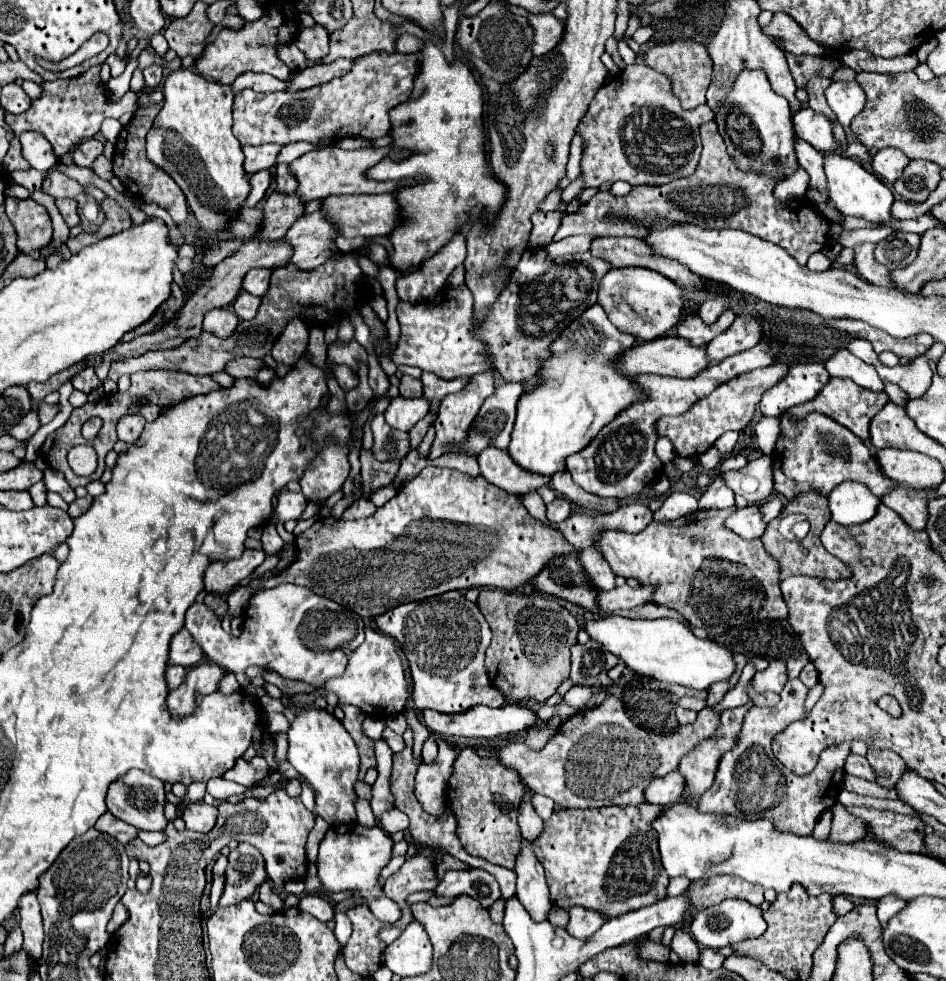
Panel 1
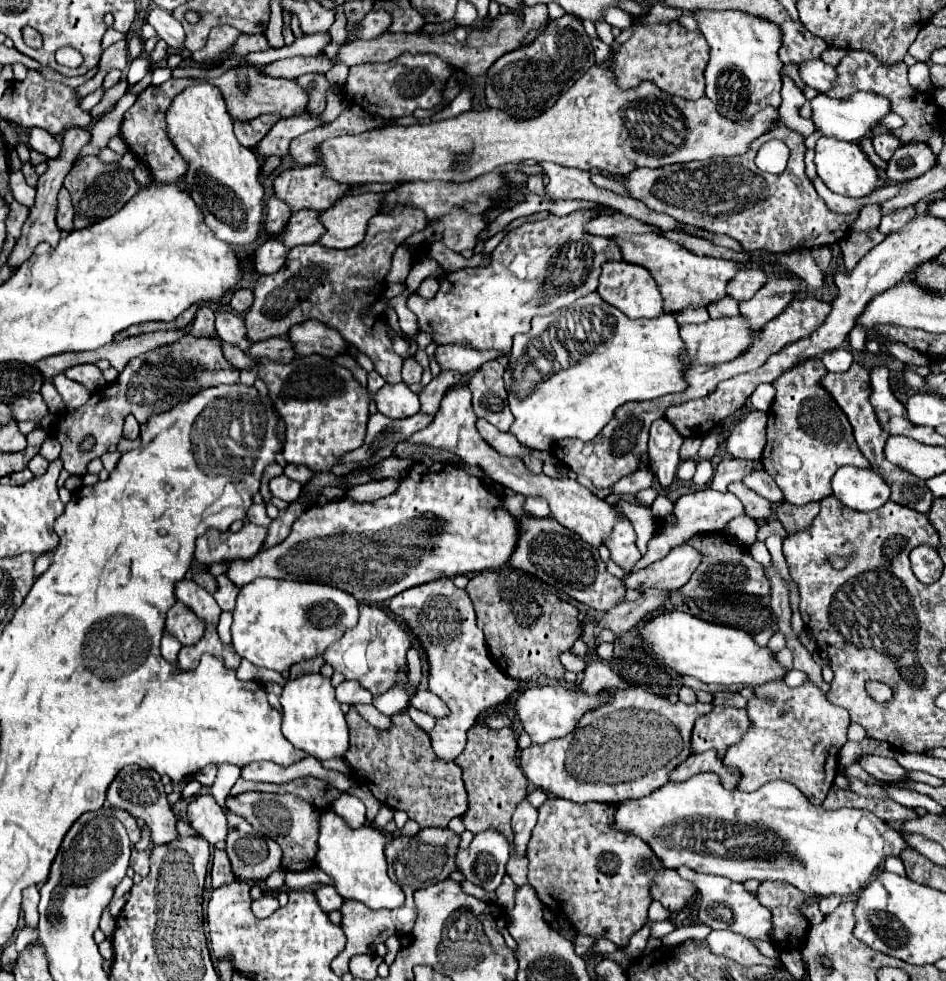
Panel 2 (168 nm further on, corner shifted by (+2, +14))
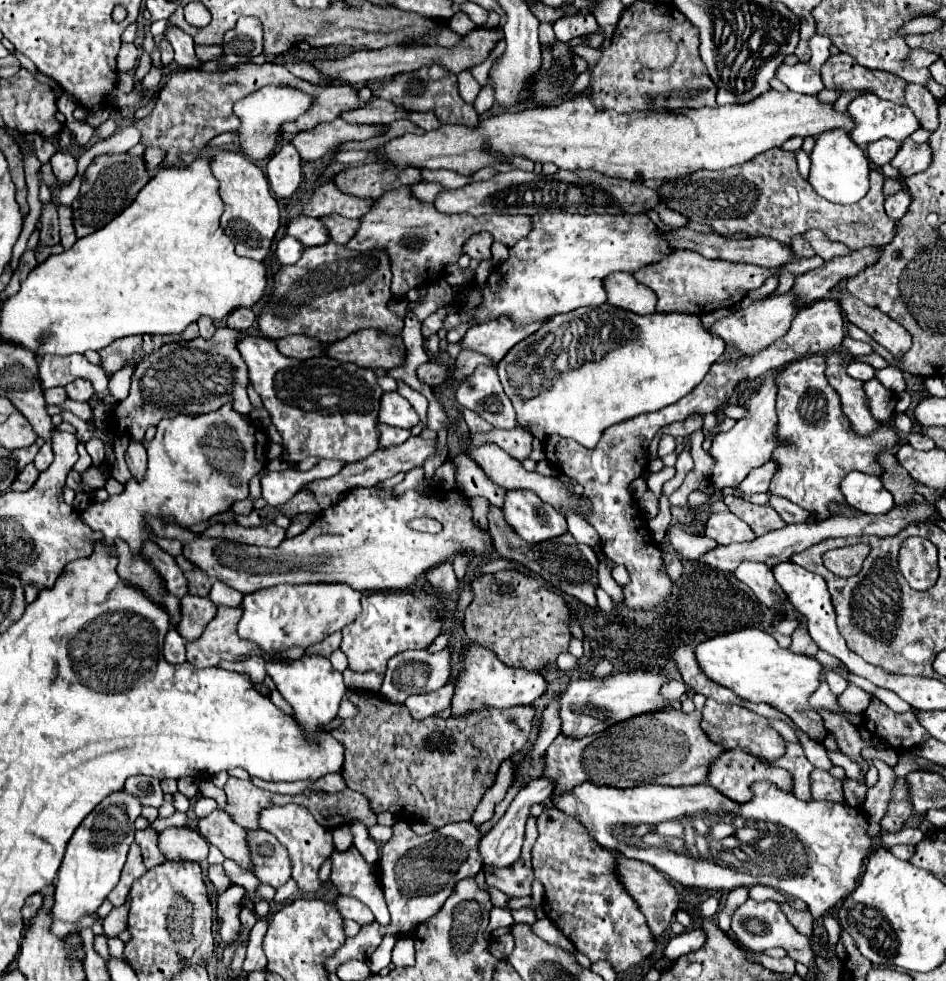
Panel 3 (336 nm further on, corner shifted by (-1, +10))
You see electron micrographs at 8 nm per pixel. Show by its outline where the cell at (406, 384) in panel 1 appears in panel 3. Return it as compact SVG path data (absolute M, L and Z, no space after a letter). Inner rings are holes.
M426 362L426 364L418 366L416 374L418 374L420 382L428 384L430 388L436 388L438 384L444 382L444 378L448 376L448 370L446 370L446 366L442 366L438 362Z

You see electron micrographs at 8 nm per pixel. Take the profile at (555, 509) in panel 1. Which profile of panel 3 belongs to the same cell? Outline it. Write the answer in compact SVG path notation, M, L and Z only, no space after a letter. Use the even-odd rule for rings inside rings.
M512 490L506 494L504 516L518 536L530 544L568 532L566 518L528 490Z

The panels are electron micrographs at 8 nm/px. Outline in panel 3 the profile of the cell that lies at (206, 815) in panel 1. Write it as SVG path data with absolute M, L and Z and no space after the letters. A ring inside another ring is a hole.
M214 810L212 814L198 820L200 834L214 846L220 848L220 852L226 858L236 860L244 870L250 870L250 856L248 846L244 840L244 828L238 826L226 812Z

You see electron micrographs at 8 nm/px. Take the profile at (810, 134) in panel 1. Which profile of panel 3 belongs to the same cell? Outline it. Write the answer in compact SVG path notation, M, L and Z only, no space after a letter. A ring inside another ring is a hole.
M862 94L854 98L848 104L848 114L854 120L850 138L860 148L884 136L902 142L920 128L910 108L894 104L890 100L882 100L874 94Z

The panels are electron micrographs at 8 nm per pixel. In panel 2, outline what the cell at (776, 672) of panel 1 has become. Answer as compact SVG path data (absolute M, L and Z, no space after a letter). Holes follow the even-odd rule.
M789 670L787 672L787 686L791 688L797 688L797 686L803 686L807 682L807 674L805 672L799 672L799 670Z

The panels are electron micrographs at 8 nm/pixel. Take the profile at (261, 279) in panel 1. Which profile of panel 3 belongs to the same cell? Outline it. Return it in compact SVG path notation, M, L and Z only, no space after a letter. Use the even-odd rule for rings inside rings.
M284 236L284 238L276 244L276 260L278 260L282 266L294 264L294 262L298 262L298 258L302 256L302 250L304 250L304 246L302 246L296 238Z

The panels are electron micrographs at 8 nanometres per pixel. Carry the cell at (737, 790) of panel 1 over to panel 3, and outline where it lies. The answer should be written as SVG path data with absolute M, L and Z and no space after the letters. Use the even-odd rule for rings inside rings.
M786 740L786 754L776 760L762 760L770 766L780 766L792 774L792 790L798 798L810 802L812 800L812 788L810 788L810 774L814 770L812 762L806 758L804 748L800 742L788 742Z

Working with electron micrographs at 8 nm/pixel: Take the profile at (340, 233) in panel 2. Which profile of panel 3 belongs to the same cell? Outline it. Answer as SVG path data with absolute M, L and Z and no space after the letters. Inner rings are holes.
M408 186L398 190L386 192L378 198L370 210L360 218L360 228L350 238L346 248L366 252L366 250L380 250L386 248L390 254L392 264L392 294L406 296L410 288L416 288L426 282L436 282L444 274L444 266L458 262L462 244L478 232L490 232L494 240L514 246L520 238L530 232L530 218L528 216L500 216L500 214L486 214L482 218L470 214L438 214L434 204L418 202L410 196Z

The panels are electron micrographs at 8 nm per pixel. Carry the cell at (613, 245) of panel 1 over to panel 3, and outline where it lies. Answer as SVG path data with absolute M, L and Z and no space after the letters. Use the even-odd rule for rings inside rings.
M672 250L662 262L652 262L634 272L634 278L652 288L658 296L658 312L682 312L682 314L708 314L718 308L734 308L742 302L748 290L762 286L772 276L772 268L754 264L734 264L726 260L708 260L692 250Z

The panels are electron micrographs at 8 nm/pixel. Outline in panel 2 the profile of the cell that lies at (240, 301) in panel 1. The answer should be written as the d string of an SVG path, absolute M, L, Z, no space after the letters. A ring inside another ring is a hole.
M237 290L229 302L229 306L233 308L233 312L237 314L245 314L253 304L253 292L251 290Z

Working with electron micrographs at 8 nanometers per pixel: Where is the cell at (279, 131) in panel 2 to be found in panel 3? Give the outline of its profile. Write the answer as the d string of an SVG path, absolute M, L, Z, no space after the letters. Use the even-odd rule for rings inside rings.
M336 118L334 122L322 122L322 126L316 126L314 130L298 132L290 144L298 150L302 160L318 160L346 140L366 140L380 132L380 124L348 124Z

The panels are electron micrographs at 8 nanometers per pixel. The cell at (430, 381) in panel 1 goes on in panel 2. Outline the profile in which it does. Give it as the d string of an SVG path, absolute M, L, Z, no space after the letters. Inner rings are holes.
M443 344L437 348L435 352L441 370L457 370L461 374L471 374L475 372L479 366L483 366L489 360L499 358L501 354L497 350L477 350L469 344Z

